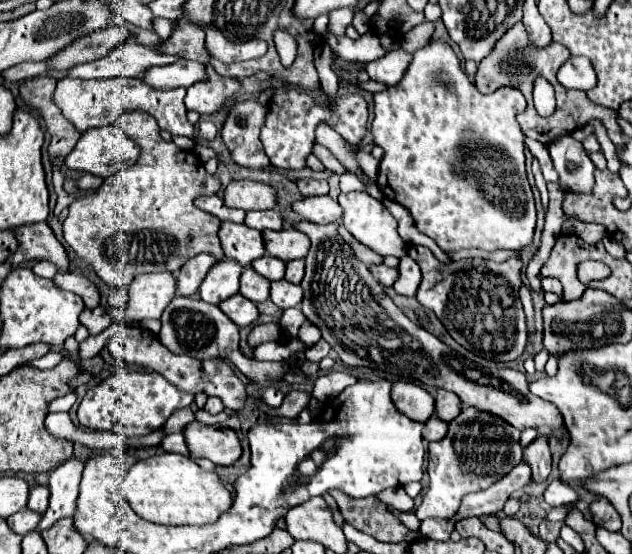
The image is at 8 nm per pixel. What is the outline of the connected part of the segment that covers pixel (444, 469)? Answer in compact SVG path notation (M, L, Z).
M464 407L462 413L450 423L448 435L432 443L432 471L428 491L416 507L416 517L424 521L426 517L450 517L458 511L460 499L468 493L482 491L510 473L516 463L522 461L522 447L518 443L520 431L506 421L478 411L474 407Z

